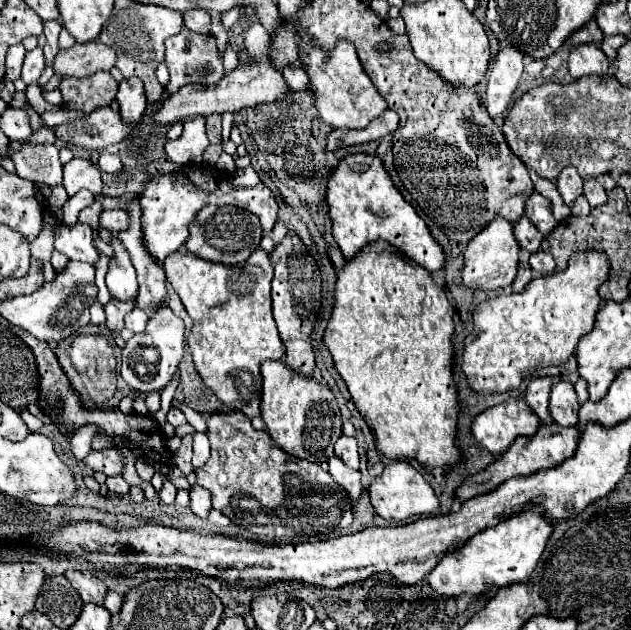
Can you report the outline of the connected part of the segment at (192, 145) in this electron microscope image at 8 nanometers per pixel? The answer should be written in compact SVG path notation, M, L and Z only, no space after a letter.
M202 117L184 121L184 133L176 141L166 141L166 155L178 165L198 165L202 163L202 153L210 145L206 137Z

